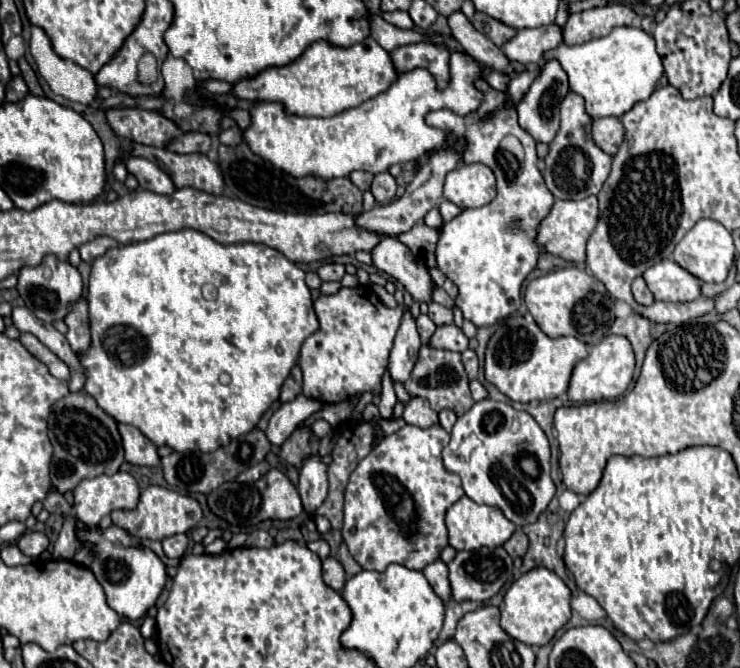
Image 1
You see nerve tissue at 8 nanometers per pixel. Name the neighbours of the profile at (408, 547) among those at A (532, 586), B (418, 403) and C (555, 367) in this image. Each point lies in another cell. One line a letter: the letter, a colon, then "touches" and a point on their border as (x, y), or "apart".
A: apart
B: touches (420, 426)
C: apart

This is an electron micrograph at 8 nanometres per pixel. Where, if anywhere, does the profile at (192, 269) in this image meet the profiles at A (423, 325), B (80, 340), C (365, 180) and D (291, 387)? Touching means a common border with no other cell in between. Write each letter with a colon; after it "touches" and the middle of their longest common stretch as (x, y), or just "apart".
A: apart
B: touches (88, 324)
C: apart
D: touches (284, 380)

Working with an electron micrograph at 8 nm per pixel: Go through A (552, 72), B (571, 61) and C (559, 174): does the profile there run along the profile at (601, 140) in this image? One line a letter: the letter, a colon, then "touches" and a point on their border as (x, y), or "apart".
A: apart
B: touches (606, 116)
C: touches (595, 143)

